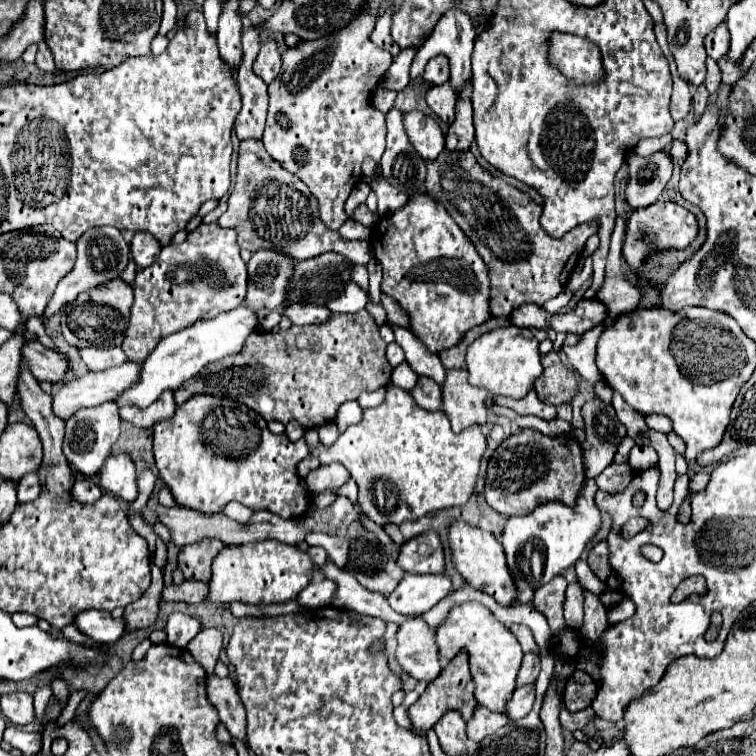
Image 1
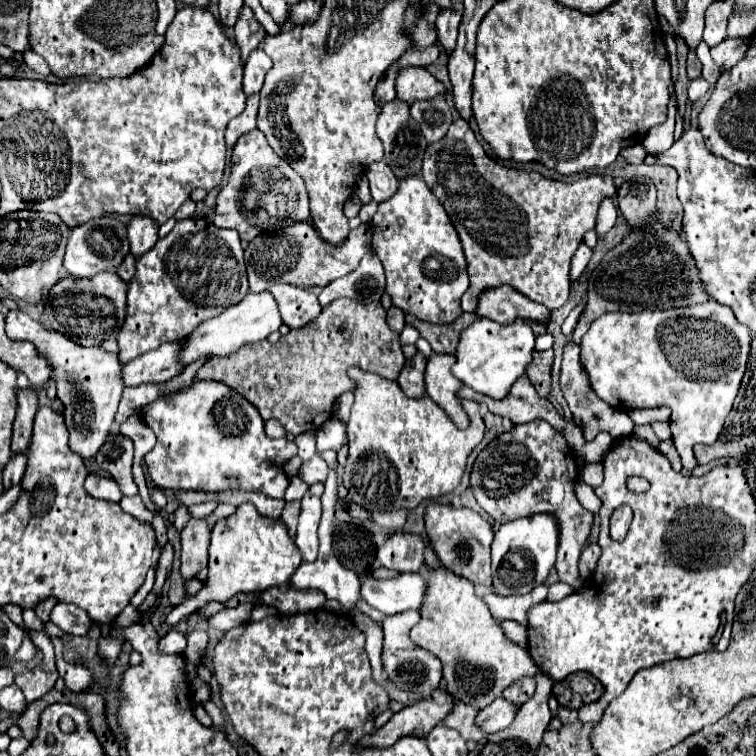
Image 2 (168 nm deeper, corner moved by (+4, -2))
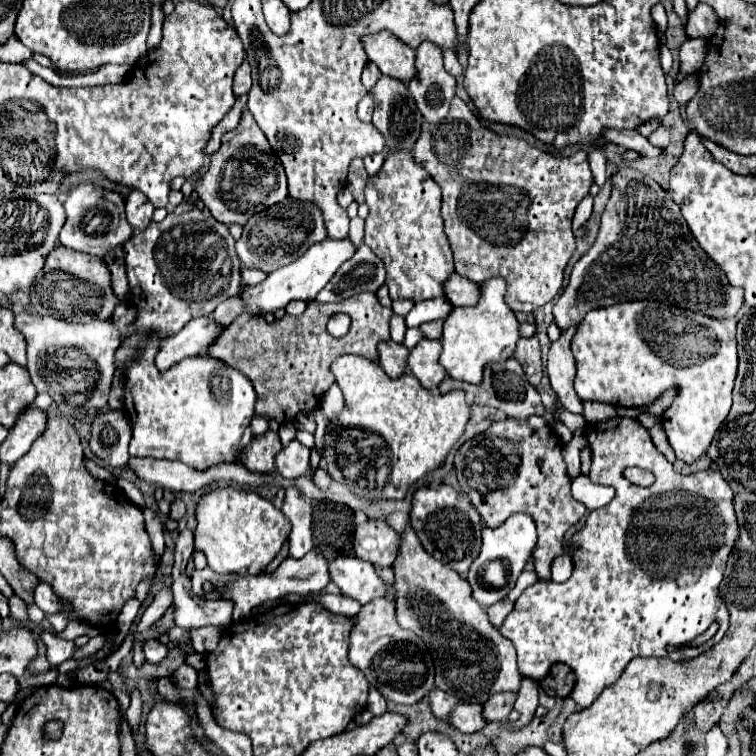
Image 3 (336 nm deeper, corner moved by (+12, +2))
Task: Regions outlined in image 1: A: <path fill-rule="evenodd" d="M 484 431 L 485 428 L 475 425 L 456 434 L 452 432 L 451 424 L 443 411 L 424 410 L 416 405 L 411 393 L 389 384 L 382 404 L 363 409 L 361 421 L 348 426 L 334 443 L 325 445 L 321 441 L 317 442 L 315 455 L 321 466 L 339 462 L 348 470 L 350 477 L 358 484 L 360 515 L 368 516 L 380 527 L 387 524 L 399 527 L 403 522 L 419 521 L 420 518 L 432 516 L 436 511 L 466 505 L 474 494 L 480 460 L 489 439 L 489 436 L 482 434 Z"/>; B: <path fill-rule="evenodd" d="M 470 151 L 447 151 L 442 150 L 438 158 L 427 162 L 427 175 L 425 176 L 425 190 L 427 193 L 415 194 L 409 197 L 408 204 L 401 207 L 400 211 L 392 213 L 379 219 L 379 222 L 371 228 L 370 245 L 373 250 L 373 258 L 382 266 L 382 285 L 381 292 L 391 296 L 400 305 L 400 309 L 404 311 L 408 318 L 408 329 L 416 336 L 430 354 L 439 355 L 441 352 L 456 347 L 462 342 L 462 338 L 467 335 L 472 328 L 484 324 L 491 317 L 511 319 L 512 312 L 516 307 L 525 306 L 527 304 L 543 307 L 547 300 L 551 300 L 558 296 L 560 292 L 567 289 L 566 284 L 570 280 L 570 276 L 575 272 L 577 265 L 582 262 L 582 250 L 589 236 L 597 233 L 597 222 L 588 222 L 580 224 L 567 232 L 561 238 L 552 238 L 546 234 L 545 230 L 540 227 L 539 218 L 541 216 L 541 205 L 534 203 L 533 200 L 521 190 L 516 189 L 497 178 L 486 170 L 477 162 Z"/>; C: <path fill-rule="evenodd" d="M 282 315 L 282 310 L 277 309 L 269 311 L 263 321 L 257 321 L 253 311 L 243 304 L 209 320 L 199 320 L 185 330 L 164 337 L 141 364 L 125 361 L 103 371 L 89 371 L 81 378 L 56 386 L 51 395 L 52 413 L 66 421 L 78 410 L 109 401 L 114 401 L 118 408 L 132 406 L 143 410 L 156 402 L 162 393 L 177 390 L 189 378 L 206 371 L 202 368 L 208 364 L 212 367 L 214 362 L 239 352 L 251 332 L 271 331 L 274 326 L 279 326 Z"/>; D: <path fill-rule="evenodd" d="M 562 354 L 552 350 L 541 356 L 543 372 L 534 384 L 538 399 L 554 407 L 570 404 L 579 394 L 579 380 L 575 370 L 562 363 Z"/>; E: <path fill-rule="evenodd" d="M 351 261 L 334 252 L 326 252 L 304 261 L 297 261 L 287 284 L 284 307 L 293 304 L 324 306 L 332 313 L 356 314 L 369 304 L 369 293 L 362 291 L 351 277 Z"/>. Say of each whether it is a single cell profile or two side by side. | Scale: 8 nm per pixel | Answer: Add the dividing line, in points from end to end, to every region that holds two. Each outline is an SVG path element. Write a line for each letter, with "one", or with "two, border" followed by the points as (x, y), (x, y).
A: one
B: two, border (427, 192), (447, 211), (471, 241), (485, 263), (489, 275), (489, 312), (491, 316)
C: two, border (141, 364), (136, 380), (112, 400)
D: one
E: two, border (352, 281), (339, 294), (327, 306)

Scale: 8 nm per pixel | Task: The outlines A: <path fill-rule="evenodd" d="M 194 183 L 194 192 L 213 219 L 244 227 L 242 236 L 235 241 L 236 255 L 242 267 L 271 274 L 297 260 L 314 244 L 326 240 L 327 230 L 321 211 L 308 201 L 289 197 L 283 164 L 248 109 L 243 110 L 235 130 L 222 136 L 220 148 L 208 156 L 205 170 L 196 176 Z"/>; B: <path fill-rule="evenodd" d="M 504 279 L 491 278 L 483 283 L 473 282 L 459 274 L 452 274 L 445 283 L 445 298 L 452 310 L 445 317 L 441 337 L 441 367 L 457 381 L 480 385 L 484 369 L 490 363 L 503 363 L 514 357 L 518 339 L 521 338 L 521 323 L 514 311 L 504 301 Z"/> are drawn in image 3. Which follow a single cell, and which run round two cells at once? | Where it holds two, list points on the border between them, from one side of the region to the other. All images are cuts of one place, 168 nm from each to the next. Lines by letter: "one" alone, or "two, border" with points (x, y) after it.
A: two, border (288, 197), (253, 215), (244, 226)
B: two, border (481, 283), (480, 296), (474, 305), (452, 307)

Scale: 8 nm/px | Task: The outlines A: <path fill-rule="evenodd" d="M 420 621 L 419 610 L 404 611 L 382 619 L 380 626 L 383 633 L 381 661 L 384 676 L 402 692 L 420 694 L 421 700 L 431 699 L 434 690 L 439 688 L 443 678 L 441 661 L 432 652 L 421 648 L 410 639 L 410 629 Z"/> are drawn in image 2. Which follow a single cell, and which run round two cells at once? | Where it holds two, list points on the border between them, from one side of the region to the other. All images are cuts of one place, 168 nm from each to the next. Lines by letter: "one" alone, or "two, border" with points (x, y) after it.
A: one

